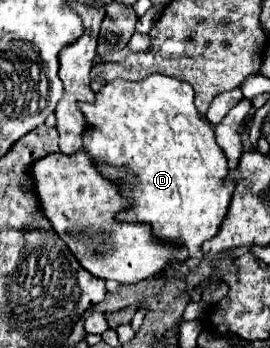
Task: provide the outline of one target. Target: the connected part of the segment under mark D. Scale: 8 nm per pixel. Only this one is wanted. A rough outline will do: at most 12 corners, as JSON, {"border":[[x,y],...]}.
{"border":[[155,73],[79,103],[85,151],[157,239],[203,259],[233,195],[193,87]]}

